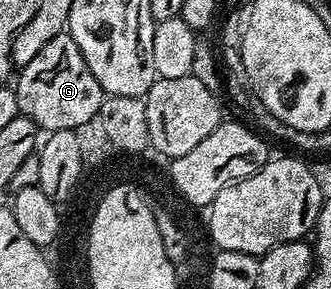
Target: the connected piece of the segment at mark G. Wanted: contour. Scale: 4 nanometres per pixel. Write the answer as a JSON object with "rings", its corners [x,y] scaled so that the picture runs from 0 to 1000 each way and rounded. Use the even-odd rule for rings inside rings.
{"rings":[[[193,107],[97,204],[97,218],[63,228],[48,291],[54,325],[54,384],[63,401],[97,412],[118,450],[169,446],[245,450],[245,433],[281,422],[296,401],[314,332],[302,287],[290,287],[290,260],[266,246],[266,218],[254,218],[254,190],[242,190],[242,163]]]}

